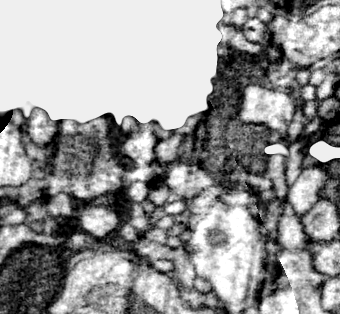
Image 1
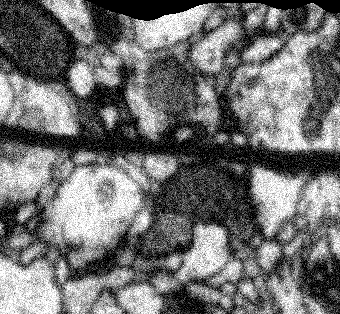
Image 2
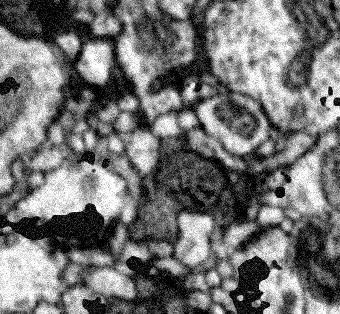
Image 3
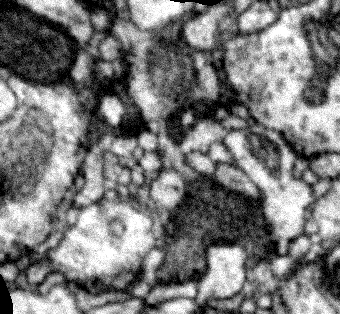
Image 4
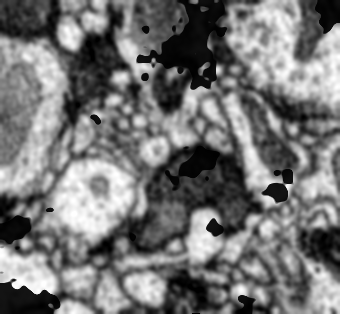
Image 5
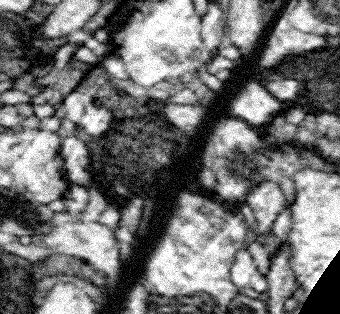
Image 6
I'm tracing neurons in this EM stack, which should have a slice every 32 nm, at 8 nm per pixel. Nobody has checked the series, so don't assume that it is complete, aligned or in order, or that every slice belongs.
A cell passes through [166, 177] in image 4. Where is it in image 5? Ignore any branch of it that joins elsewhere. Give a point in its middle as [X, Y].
[156, 152]

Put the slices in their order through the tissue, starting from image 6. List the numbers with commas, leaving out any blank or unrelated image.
6, 3, 1, 4, 2, 5

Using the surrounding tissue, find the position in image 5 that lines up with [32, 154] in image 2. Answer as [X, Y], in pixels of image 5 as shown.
[24, 150]

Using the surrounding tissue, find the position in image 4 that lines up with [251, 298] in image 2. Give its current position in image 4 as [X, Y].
[271, 310]

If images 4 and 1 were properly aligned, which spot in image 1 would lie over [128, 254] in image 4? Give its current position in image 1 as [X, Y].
[245, 231]

